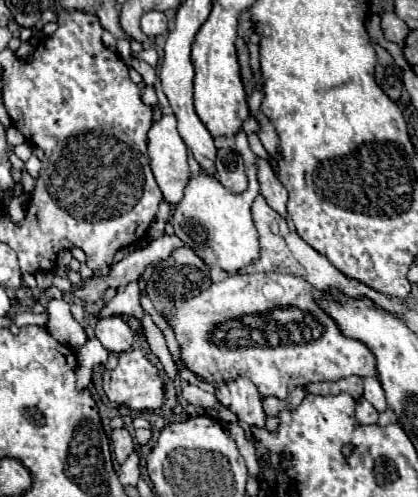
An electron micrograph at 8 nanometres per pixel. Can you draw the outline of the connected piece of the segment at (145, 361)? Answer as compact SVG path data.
M131 348L119 354L119 364L113 370L103 372L103 390L111 402L123 404L131 410L159 410L163 406L163 378L159 376L155 364L141 348Z

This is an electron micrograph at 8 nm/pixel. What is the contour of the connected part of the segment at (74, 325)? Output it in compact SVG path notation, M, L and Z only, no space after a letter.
M49 300L47 312L49 312L47 330L61 344L77 350L87 342L87 334L85 334L83 326L69 312L69 302L67 300Z

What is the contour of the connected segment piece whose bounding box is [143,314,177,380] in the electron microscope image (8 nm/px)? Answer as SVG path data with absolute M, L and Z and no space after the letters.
M145 314L145 318L143 318L143 332L145 332L145 338L147 338L147 342L149 342L151 352L161 360L161 364L163 364L167 376L173 380L173 378L177 376L173 356L169 354L169 348L167 348L167 344L165 344L163 332L153 324L153 320L151 320L149 314Z

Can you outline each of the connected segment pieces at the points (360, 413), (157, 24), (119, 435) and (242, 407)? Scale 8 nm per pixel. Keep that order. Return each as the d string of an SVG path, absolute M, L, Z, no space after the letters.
M361 398L359 402L357 402L357 414L355 414L355 418L357 418L357 424L359 426L367 426L367 424L375 424L377 422L377 410L365 400L365 398Z
M157 10L145 12L141 18L141 30L151 38L165 34L167 32L167 16L163 12L157 12Z
M125 428L113 430L111 442L113 442L114 455L119 464L123 464L129 458L129 454L135 450L135 442L133 442L131 434Z
M237 378L217 388L217 400L227 406L247 426L265 428L265 412L261 406L261 394L249 378Z

